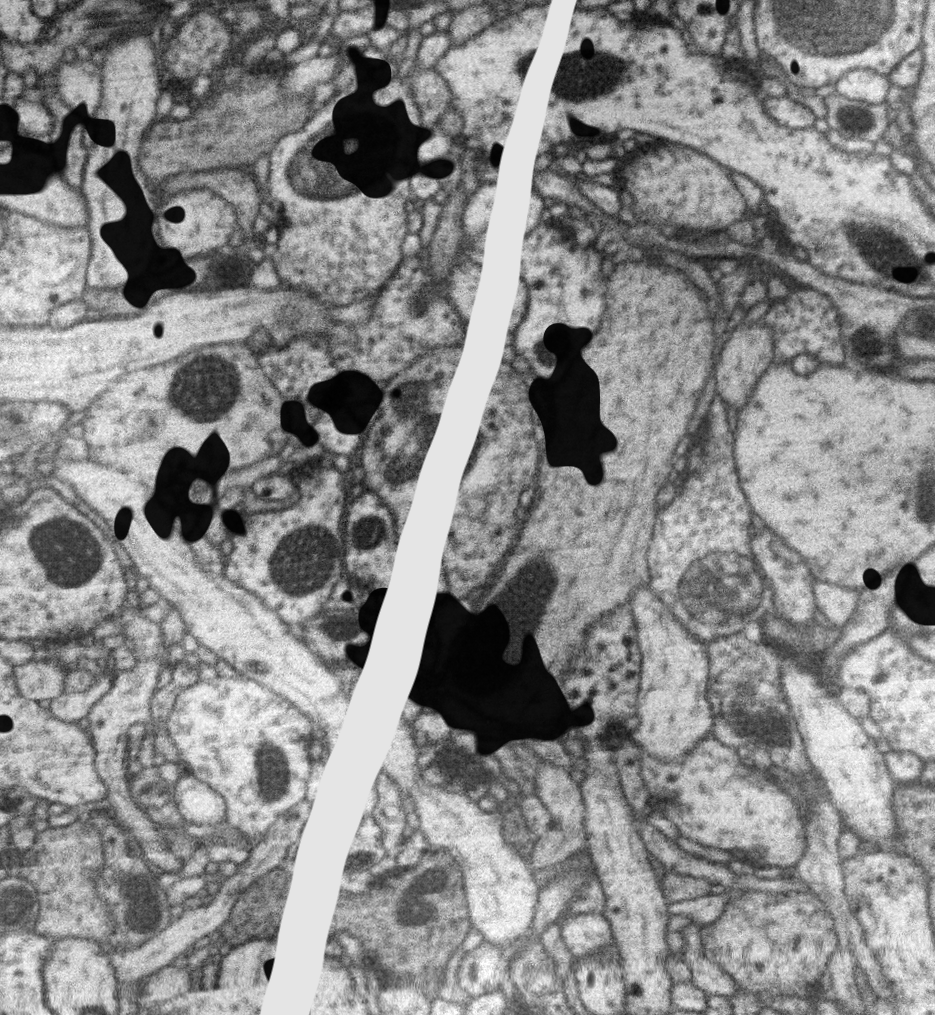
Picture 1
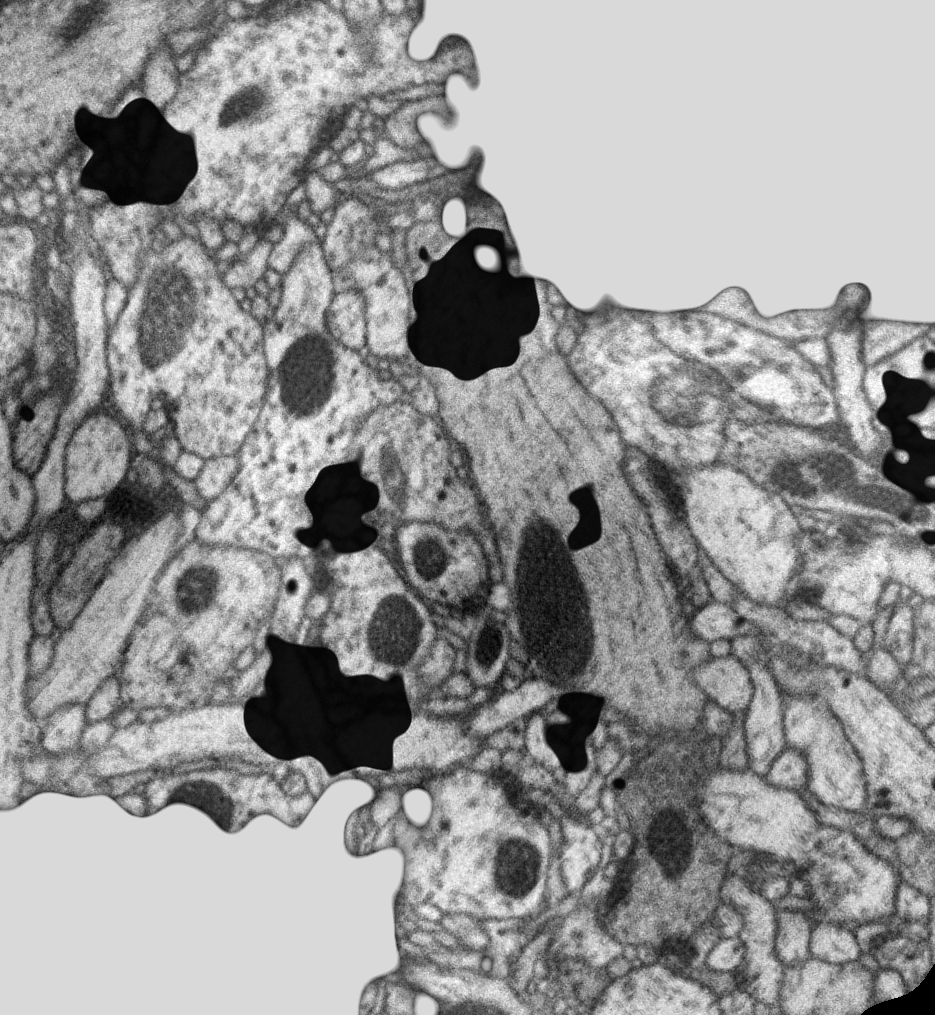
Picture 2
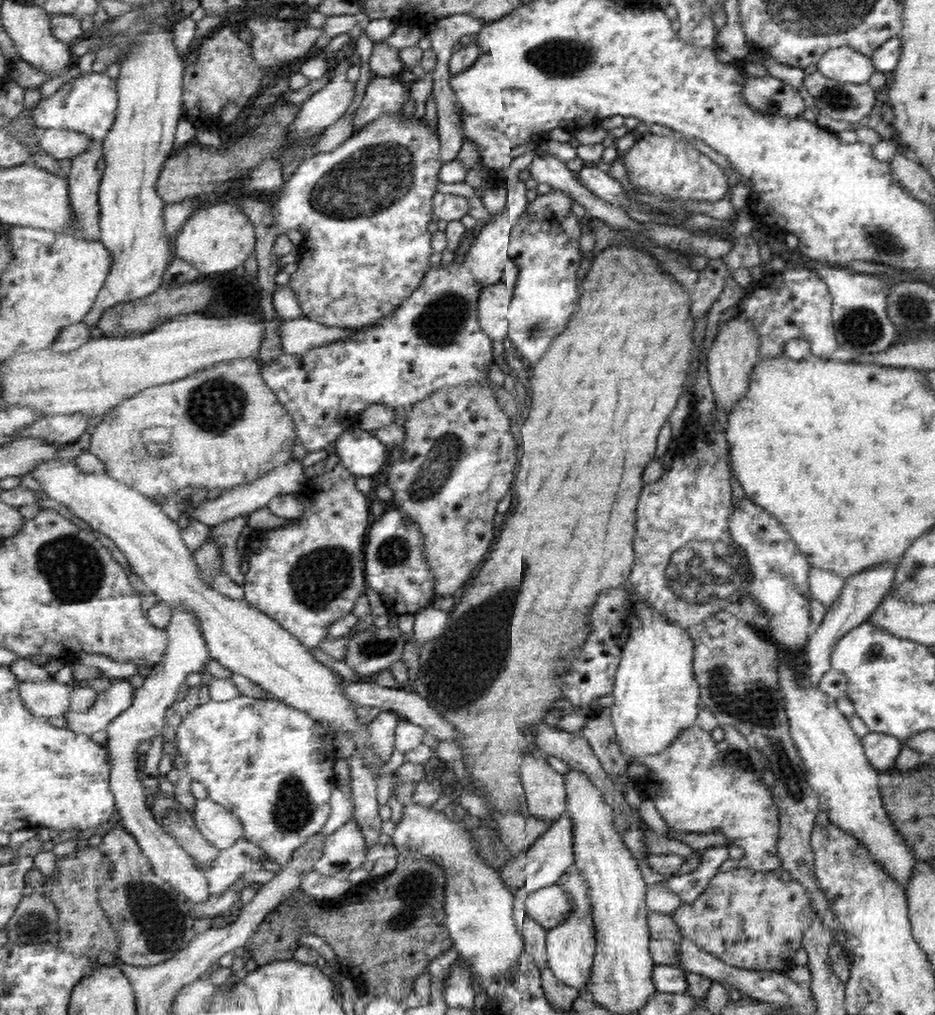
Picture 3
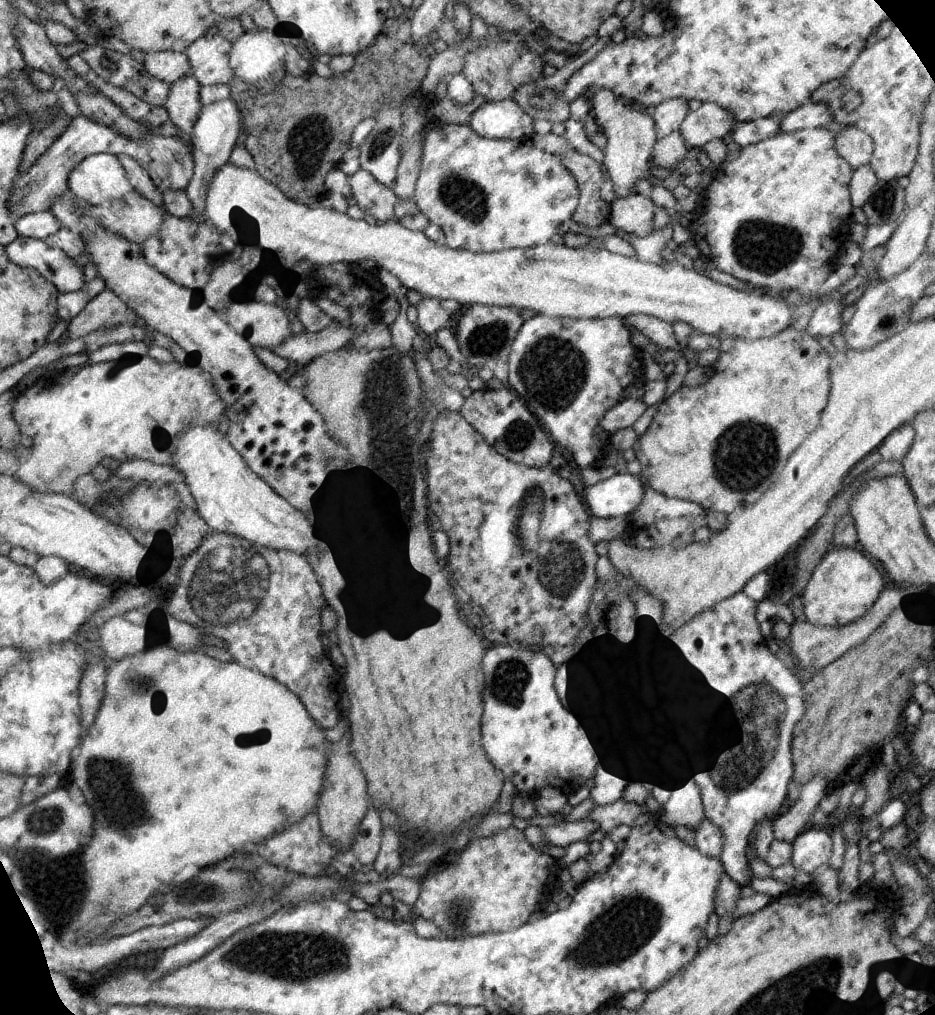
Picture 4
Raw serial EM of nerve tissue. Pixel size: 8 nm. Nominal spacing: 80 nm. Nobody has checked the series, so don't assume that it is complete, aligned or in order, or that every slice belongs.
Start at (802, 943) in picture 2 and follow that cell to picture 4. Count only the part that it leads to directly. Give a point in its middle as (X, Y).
(182, 104)

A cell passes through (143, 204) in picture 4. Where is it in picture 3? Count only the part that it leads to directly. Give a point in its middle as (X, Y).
(549, 906)

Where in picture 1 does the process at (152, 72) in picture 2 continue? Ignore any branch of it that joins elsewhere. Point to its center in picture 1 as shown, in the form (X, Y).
(472, 21)

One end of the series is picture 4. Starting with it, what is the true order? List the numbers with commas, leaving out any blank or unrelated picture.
4, 1, 3, 2

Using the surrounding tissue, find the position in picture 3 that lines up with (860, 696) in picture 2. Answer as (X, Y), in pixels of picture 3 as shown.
(631, 901)

